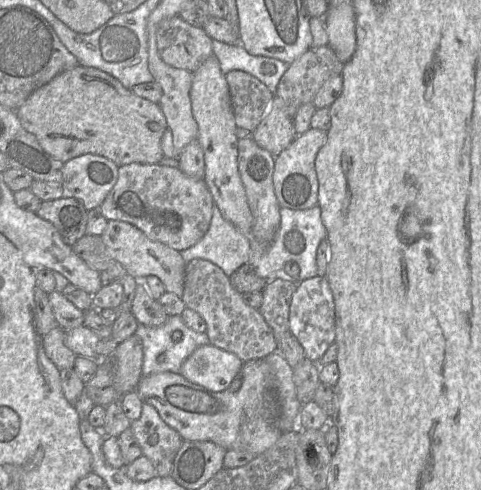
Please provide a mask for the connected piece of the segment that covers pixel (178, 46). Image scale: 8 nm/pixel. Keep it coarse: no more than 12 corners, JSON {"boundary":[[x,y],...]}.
{"boundary":[[179,16],[159,22],[165,64],[192,73],[213,55],[203,28]]}

